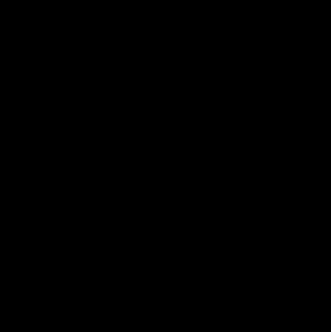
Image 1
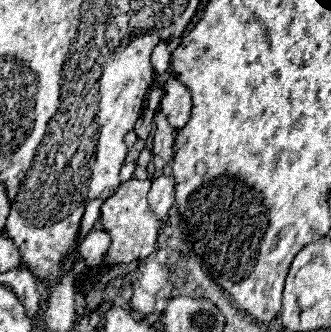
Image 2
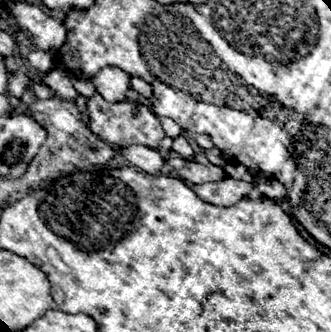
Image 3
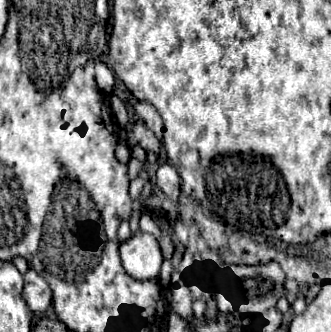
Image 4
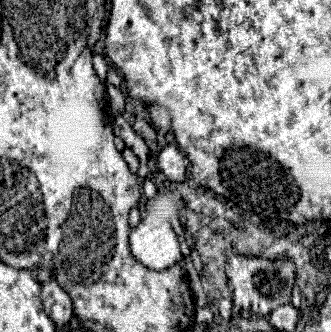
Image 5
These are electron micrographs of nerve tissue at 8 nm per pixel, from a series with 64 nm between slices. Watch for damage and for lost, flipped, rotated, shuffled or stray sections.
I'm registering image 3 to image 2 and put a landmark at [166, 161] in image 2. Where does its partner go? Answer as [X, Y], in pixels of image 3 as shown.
[170, 170]

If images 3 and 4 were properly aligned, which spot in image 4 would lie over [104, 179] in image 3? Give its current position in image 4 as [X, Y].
[214, 201]

